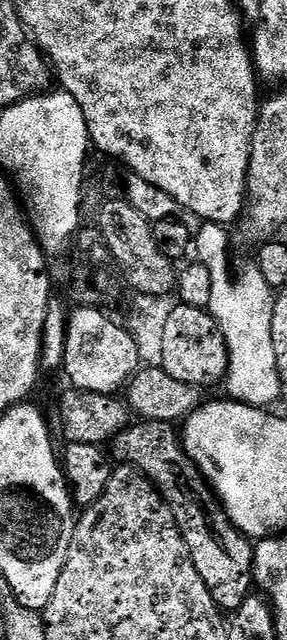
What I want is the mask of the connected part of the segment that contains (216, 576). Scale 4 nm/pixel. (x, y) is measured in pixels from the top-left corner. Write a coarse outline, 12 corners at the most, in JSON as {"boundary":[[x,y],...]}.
{"boundary":[[172,422],[111,443],[164,498],[222,611],[254,589],[254,543],[235,528]]}

